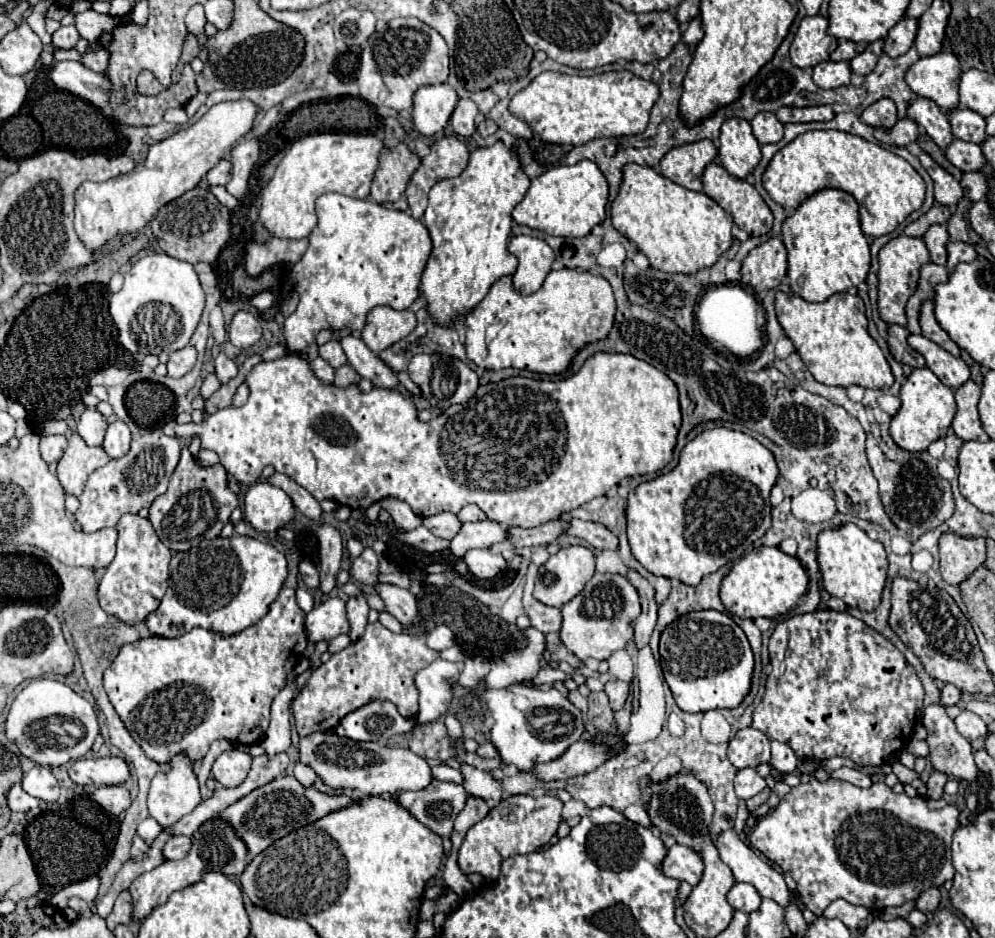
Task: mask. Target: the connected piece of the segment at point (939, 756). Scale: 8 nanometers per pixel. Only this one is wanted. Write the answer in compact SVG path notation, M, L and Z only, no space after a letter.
M941 704L927 706L921 720L927 730L929 758L933 768L957 780L963 778L973 782L979 774L979 768L973 762L973 748L969 740L955 730L955 724L947 716L945 708Z

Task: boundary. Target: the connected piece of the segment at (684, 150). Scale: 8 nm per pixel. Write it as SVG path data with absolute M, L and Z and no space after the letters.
M697 140L671 148L659 162L661 174L675 184L701 190L701 176L709 162L717 158L717 146L711 140Z

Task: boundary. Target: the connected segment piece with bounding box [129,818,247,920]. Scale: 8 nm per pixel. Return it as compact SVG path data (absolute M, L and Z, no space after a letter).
M217 818L203 824L193 834L193 848L187 854L187 858L177 862L163 862L161 866L143 872L139 878L135 878L129 886L131 898L133 898L133 920L143 920L151 914L153 908L167 902L169 894L175 890L181 890L183 886L189 886L191 882L197 882L203 872L207 870L219 870L227 876L237 876L247 866L247 846L245 842L227 826L227 822L219 822Z

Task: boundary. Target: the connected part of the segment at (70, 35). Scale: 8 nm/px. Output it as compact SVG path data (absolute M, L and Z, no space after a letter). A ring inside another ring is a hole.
M61 26L55 34L53 34L53 46L55 48L73 48L79 40L79 32L75 30L75 26Z

